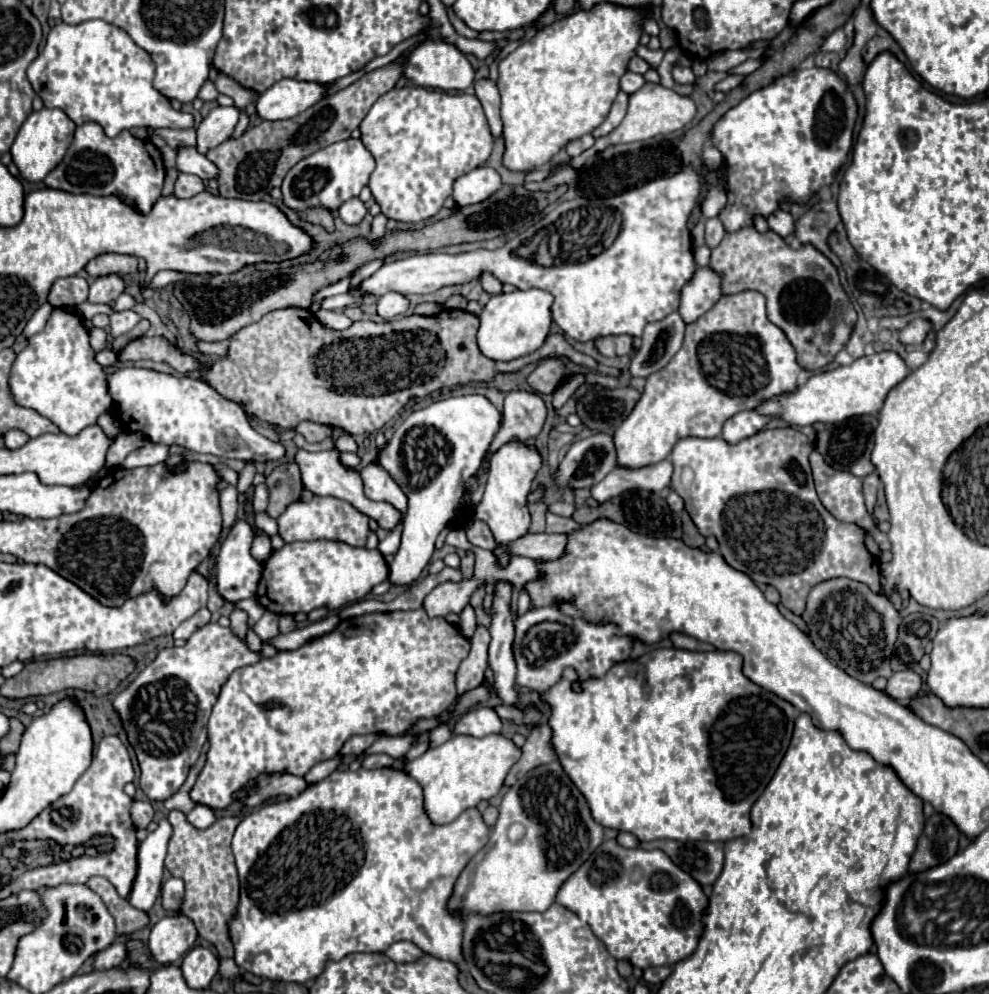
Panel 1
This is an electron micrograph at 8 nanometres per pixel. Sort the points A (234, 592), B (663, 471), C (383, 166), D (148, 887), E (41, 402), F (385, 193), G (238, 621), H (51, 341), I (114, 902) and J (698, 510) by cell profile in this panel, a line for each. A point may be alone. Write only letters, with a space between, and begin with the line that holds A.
A
B
C F
D
E H
G
I
J

